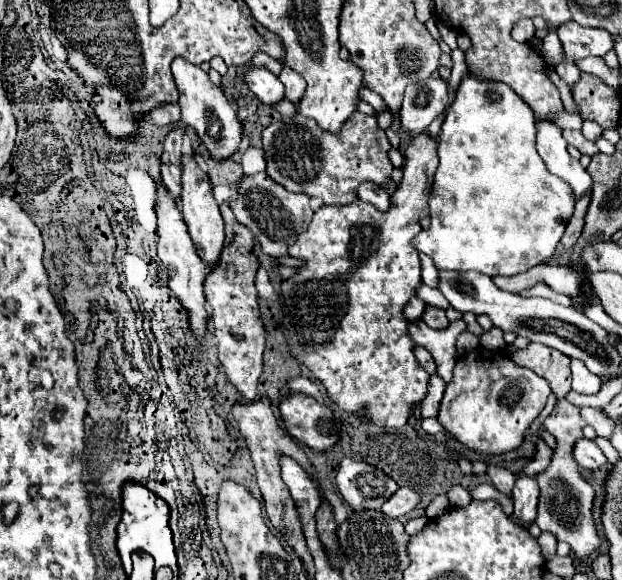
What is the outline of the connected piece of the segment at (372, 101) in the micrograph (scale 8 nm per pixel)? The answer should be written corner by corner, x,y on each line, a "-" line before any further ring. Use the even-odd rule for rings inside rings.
358,88
358,98
364,100
364,102
368,102
370,106
374,106
374,110
378,110
378,112
386,110
384,102
376,96
376,92
372,92
372,90
368,90
368,88

